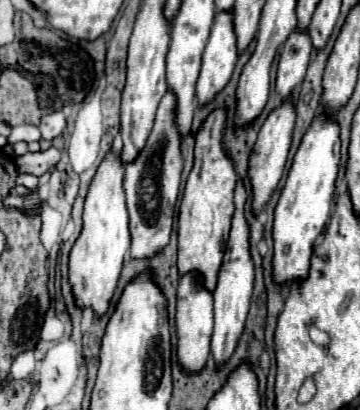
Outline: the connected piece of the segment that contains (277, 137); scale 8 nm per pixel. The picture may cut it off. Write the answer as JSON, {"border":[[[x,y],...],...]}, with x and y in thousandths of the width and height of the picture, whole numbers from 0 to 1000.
{"border":[[[797,241],[747,276],[747,285],[736,290],[736,300],[719,320],[719,339],[703,359],[703,378],[692,393],[692,427],[697,427],[697,451],[703,451],[703,515],[708,520],[719,520],[725,505],[753,485],[753,471],[764,466],[764,456],[786,427],[786,407],[792,407],[797,373],[808,359],[808,334],[814,334],[814,305],[819,305],[814,241]]]}

